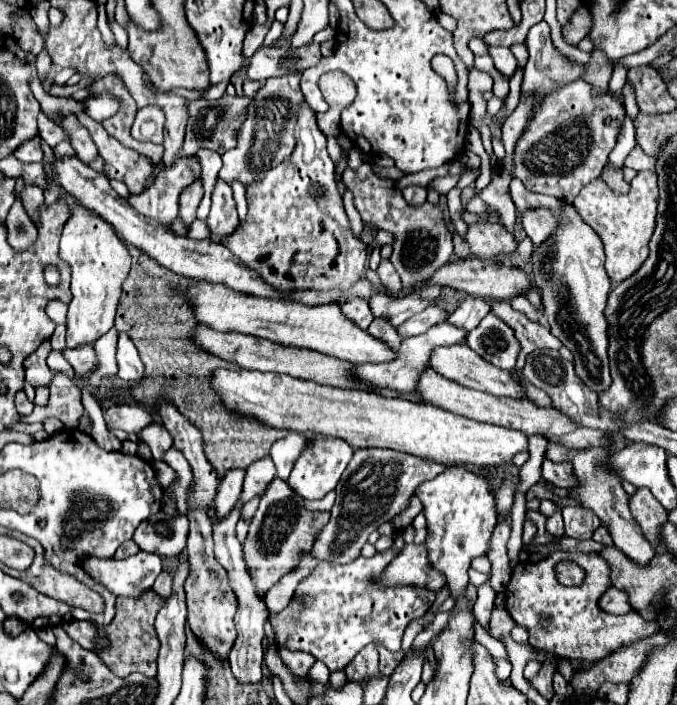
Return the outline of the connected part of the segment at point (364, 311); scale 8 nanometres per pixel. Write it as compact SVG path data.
M355 298L355 302L347 302L347 306L341 306L341 312L361 330L367 330L367 326L373 322L369 302L363 302L363 298Z

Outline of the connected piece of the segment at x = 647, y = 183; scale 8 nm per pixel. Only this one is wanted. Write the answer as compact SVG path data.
M639 172L631 180L631 190L627 194L613 192L601 178L589 182L573 200L573 206L581 214L581 218L601 236L605 246L605 270L611 280L611 286L617 286L625 278L633 276L649 254L649 238L655 230L655 214L657 214L657 178L655 172Z

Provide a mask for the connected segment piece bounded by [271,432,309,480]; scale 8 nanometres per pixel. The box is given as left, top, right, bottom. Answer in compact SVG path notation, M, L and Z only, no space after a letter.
M289 432L285 438L281 438L279 442L273 444L271 448L271 458L277 469L277 476L281 480L287 480L295 460L301 456L301 452L307 446L307 436L299 434L299 432Z

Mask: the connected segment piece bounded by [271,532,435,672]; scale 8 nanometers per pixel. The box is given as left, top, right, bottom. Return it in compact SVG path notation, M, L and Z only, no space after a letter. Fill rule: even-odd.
M401 532L397 534L391 550L377 552L373 558L359 556L347 566L331 566L327 562L319 564L307 578L301 580L297 598L293 598L283 612L271 618L279 644L291 646L291 650L313 654L331 672L345 670L345 666L367 644L379 642L389 652L397 652L409 622L421 618L435 602L435 594L427 594L427 590L415 590L415 586L383 590L371 582L371 578L381 574L391 558L399 554L399 548L403 548ZM291 622L295 622L293 632L289 632Z

